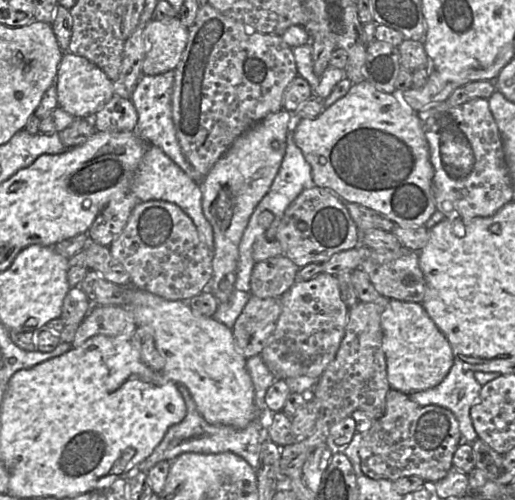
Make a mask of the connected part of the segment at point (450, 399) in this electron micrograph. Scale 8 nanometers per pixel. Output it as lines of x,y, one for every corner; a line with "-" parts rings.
454,362
439,385
408,396
420,406
437,405
450,410
458,421
461,442
472,444
478,435
473,427
470,410
478,400
481,388
473,371
464,370

